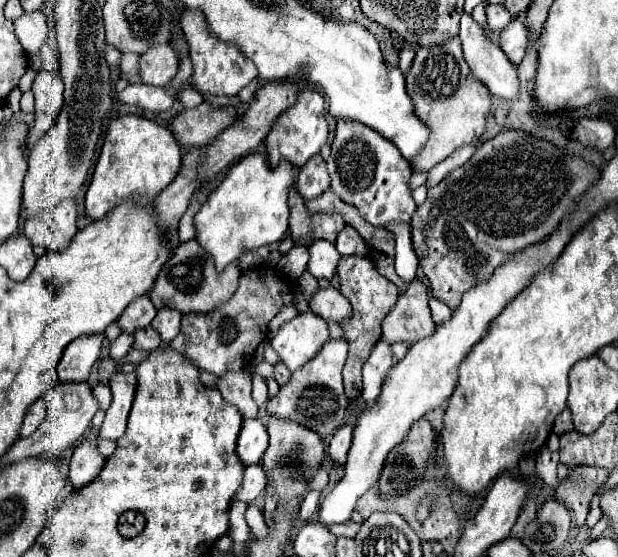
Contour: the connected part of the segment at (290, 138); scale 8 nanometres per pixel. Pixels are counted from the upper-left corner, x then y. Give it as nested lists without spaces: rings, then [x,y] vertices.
[[[307,87],[299,93],[297,103],[279,117],[279,121],[273,125],[273,129],[269,131],[265,139],[267,157],[269,157],[271,167],[277,167],[281,157],[291,161],[295,167],[303,167],[307,159],[311,155],[317,155],[319,149],[327,143],[327,135],[329,135],[329,129],[325,121],[325,99],[319,91]]]

